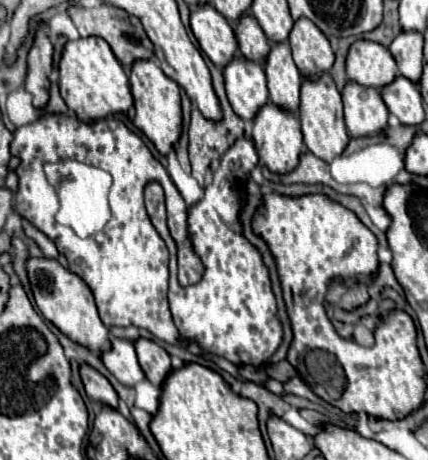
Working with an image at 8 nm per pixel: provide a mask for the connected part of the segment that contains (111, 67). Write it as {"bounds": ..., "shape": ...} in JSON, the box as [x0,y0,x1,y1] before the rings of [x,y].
{"bounds":[60,38,134,122],"shape":[[[102,38],[66,42],[60,60],[60,94],[70,110],[84,122],[98,122],[108,114],[128,114],[134,108],[128,74]]]}

